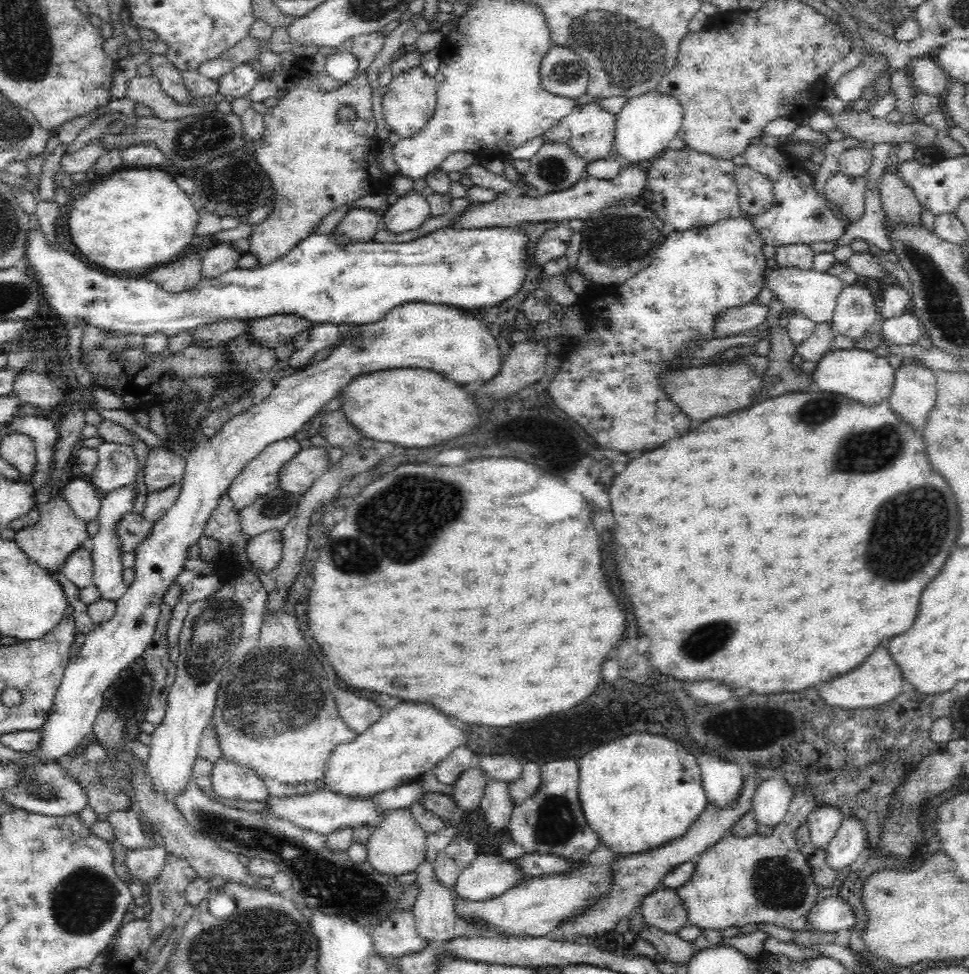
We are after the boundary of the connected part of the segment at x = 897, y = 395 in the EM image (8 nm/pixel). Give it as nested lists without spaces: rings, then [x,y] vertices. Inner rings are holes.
[[[901,362],[894,369],[895,381],[892,384],[890,396],[888,396],[889,405],[894,413],[901,420],[904,420],[906,425],[916,430],[922,430],[927,422],[927,416],[931,412],[937,397],[937,378],[935,372],[924,366],[920,362]]]

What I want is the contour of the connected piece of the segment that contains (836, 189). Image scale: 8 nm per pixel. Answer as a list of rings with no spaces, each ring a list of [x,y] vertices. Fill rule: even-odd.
[[[839,170],[828,177],[824,186],[827,200],[835,203],[835,206],[853,222],[860,220],[864,212],[864,180],[864,176],[854,178]]]

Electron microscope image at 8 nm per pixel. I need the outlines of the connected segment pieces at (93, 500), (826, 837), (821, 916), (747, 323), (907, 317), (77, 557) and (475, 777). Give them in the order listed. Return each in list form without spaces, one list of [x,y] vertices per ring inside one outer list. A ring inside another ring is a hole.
[[[74,477],[69,482],[64,490],[64,498],[84,525],[96,520],[99,515],[101,502],[96,495],[96,488],[80,477]]]
[[[818,807],[807,817],[806,825],[808,825],[810,841],[814,846],[826,850],[842,822],[843,817],[836,808]]]
[[[824,897],[818,899],[807,915],[807,922],[816,930],[836,932],[852,928],[856,924],[856,916],[847,902],[840,897]]]
[[[752,304],[740,306],[737,309],[727,309],[715,318],[715,338],[726,339],[739,336],[750,329],[762,324],[766,320],[769,308]]]
[[[909,310],[901,316],[890,318],[882,324],[881,334],[888,345],[914,345],[920,335],[924,334],[920,321]]]
[[[83,544],[74,550],[59,572],[79,589],[90,586],[93,583],[93,558],[90,546]]]
[[[474,765],[456,780],[450,798],[456,807],[464,813],[474,812],[480,807],[487,780],[478,767]]]

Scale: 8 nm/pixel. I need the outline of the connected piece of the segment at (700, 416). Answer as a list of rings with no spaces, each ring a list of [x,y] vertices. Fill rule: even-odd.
[[[738,356],[738,364],[732,368],[710,368],[710,364],[688,367],[688,370],[676,370],[668,372],[662,378],[662,386],[666,387],[666,393],[680,410],[684,411],[692,420],[708,420],[714,416],[730,414],[738,408],[744,408],[750,404],[752,396],[758,396],[766,390],[766,382],[756,378],[754,369],[744,364]]]

